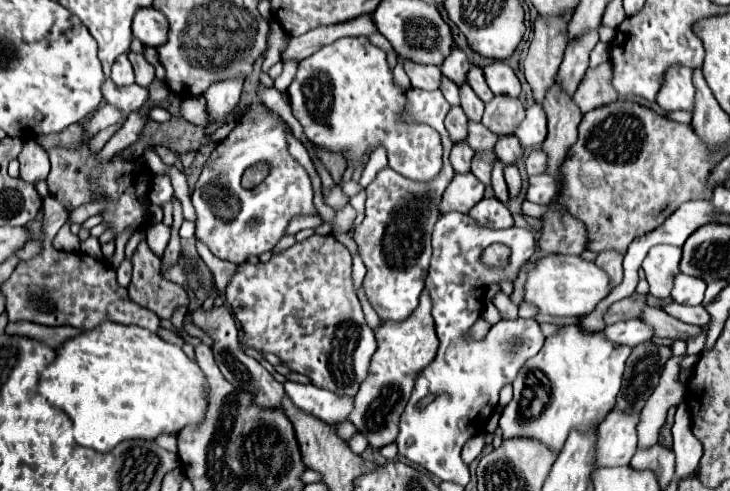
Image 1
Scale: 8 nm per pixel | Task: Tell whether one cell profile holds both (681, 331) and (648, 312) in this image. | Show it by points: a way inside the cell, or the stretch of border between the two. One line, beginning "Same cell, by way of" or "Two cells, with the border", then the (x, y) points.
Same cell, by way of (666, 321)

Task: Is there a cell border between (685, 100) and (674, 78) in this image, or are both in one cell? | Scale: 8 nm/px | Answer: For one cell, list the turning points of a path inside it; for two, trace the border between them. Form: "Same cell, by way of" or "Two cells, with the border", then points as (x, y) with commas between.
Same cell, by way of (679, 98)

